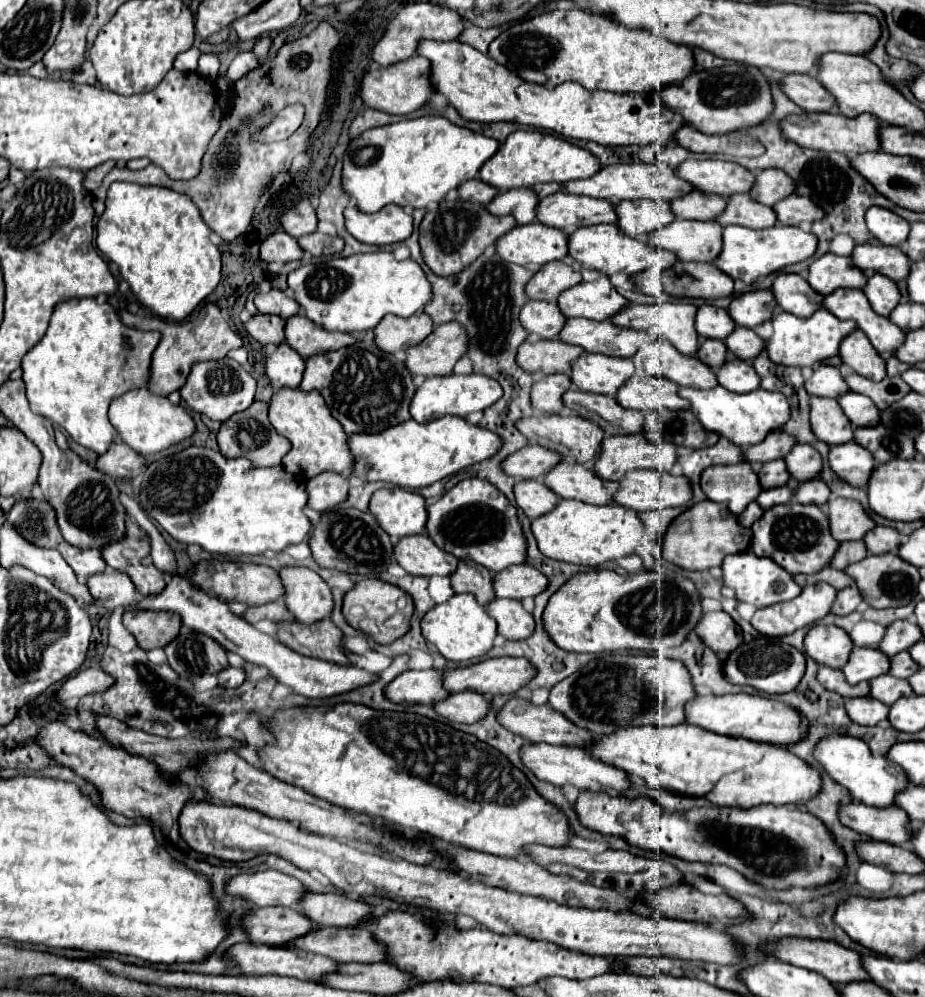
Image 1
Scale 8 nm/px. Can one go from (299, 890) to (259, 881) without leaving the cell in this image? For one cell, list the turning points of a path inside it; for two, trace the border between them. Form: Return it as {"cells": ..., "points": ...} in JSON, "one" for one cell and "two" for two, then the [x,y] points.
{"cells":"one","points":[[279,887]]}

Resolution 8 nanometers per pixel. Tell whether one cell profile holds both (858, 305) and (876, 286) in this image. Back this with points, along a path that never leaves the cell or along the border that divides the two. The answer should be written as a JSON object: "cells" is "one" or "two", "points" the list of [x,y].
{"cells":"two","points":[[862,289],[872,310],[880,316],[888,317]]}

